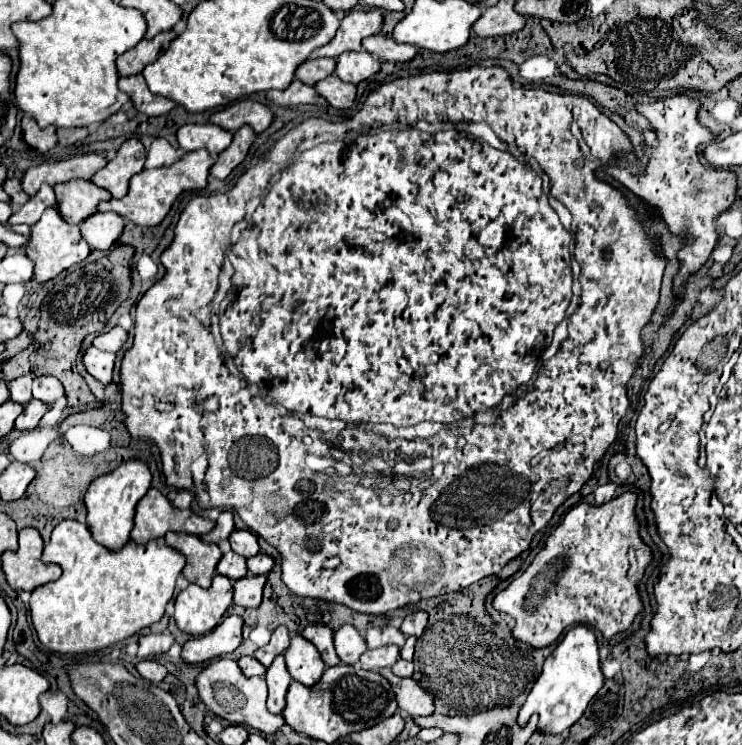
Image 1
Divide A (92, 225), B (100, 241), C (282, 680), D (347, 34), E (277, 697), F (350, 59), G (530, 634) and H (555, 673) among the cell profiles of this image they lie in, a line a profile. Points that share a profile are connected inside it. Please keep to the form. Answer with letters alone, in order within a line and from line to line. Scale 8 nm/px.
A B
C E
D
F
G
H

